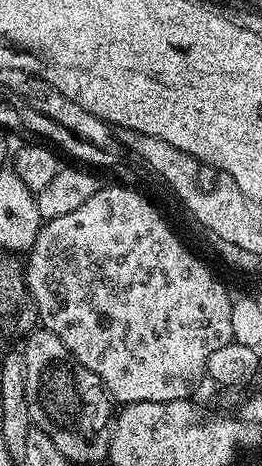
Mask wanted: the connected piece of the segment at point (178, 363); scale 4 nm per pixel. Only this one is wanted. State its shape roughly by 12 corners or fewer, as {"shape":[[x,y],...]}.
{"shape":[[135,189],[25,257],[49,330],[116,402],[186,401],[232,295]]}

